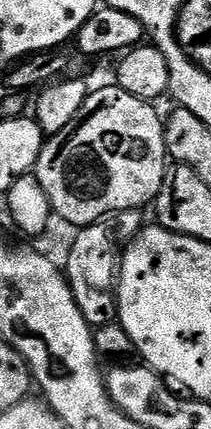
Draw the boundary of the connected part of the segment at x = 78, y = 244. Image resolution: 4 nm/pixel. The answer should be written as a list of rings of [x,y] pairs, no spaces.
[[[140,209],[118,211],[75,232],[72,248],[68,251],[66,278],[78,309],[82,309],[82,317],[86,317],[89,327],[93,329],[117,322],[120,314],[120,307],[116,303],[118,268],[128,244],[146,226],[144,214],[145,212]]]

